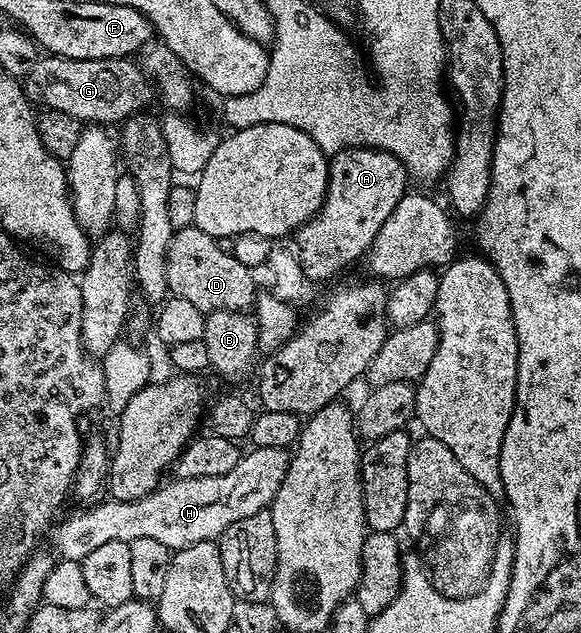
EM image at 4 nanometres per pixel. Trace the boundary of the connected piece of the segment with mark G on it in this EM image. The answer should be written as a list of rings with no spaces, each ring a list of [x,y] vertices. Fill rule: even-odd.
[[[45,54],[23,78],[25,95],[34,105],[57,114],[71,114],[89,126],[120,125],[131,116],[144,113],[155,100],[155,85],[140,63],[119,60],[80,60]]]

